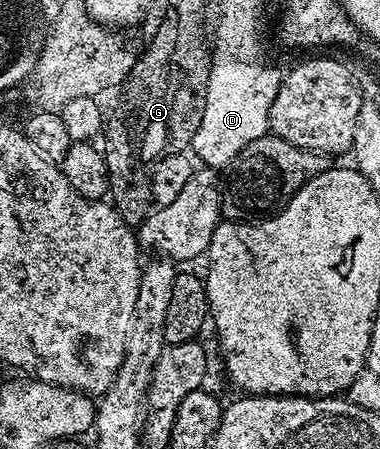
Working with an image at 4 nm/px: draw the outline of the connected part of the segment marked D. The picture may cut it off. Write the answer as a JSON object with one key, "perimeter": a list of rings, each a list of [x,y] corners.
{"perimeter":[[[265,63],[263,68],[250,68],[250,64],[222,64],[222,68],[214,72],[214,80],[208,78],[204,114],[192,145],[193,155],[198,155],[205,167],[225,169],[226,163],[236,158],[240,150],[256,142],[256,138],[267,135],[272,102],[276,90],[280,90],[282,77],[281,71]]]}

